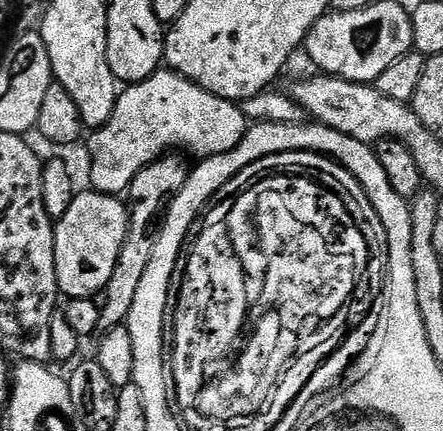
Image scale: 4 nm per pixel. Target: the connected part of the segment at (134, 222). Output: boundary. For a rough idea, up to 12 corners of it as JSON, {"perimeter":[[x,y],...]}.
{"perimeter":[[182,153],[136,173],[130,228],[99,332],[125,324],[162,222],[189,176]]}

